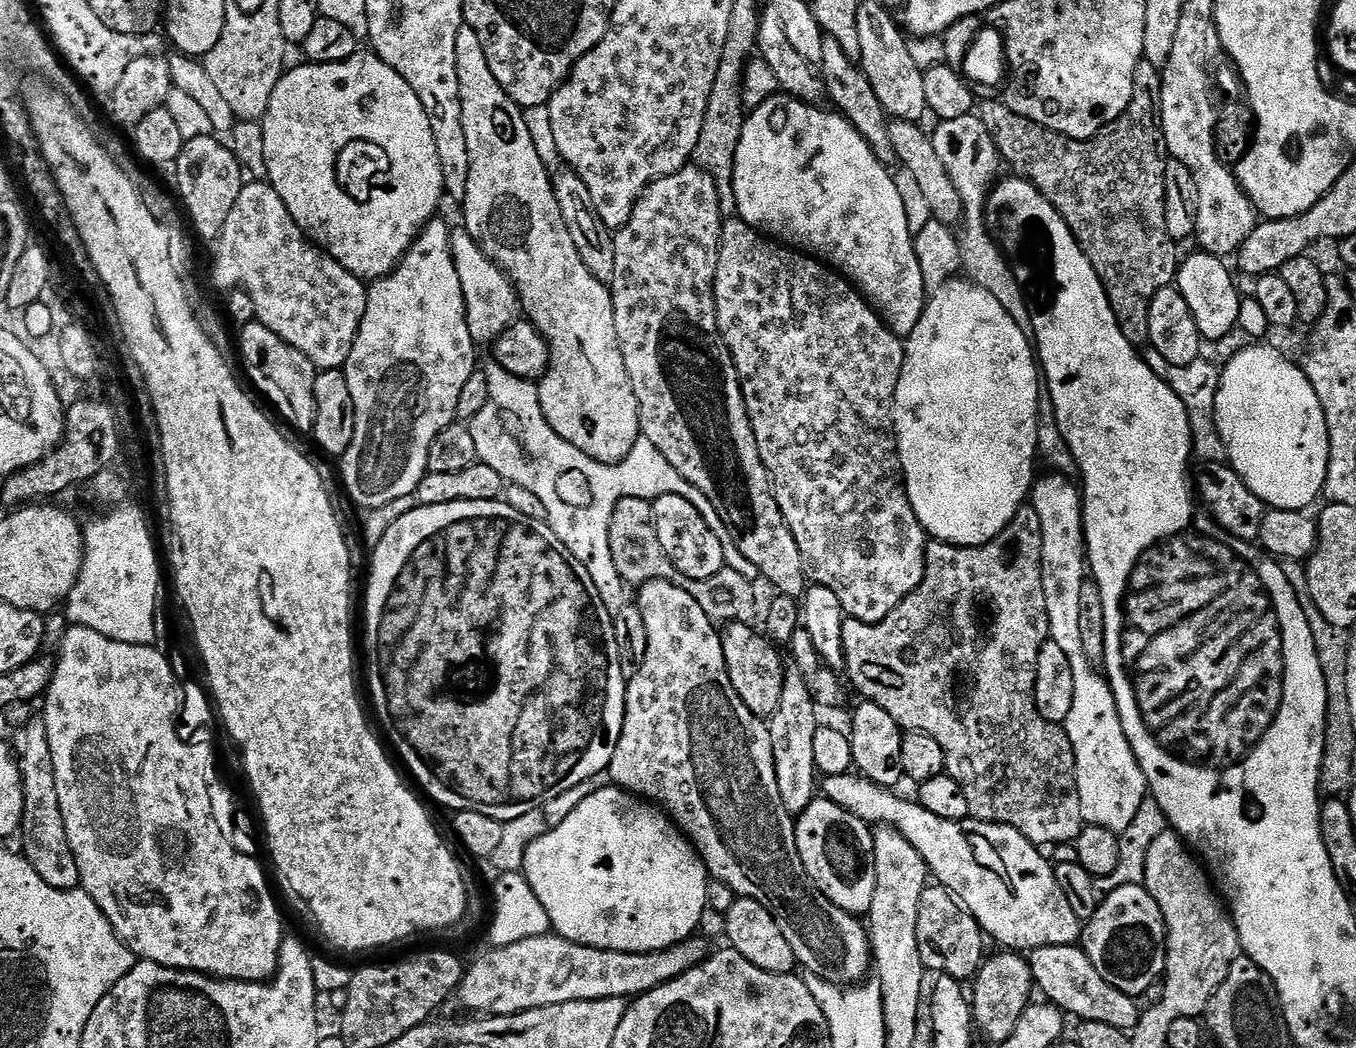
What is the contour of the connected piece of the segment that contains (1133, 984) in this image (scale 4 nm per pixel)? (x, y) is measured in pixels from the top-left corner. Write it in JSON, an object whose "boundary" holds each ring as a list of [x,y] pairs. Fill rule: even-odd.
{"boundary":[[[1143,883],[1120,884],[1108,897],[1106,895],[1099,901],[1097,912],[1090,918],[1082,928],[1084,941],[1082,947],[1086,958],[1094,962],[1094,970],[1110,982],[1118,990],[1122,990],[1130,998],[1136,998],[1143,992],[1152,988],[1152,983],[1159,981],[1164,975],[1164,963],[1168,957],[1168,931],[1166,922],[1162,918],[1162,910],[1158,902],[1149,894]]]}

